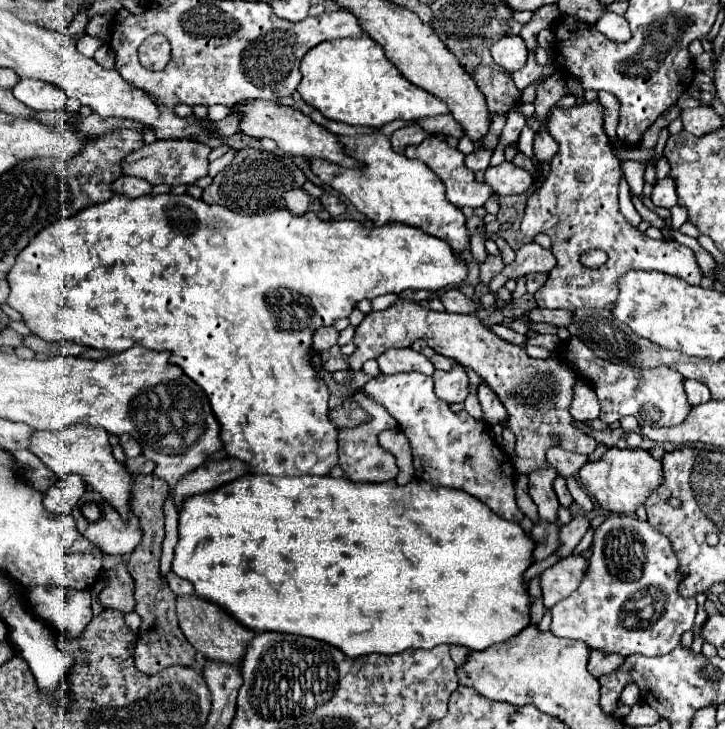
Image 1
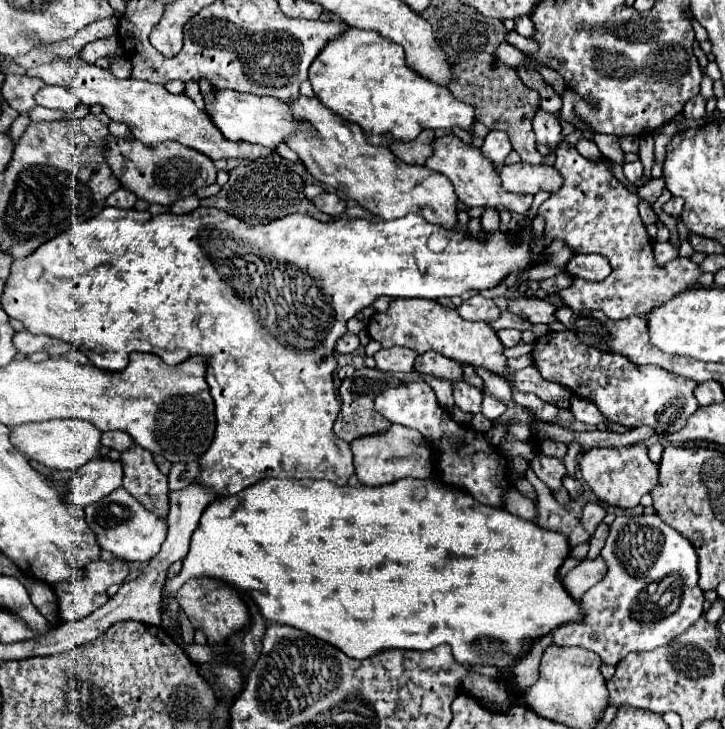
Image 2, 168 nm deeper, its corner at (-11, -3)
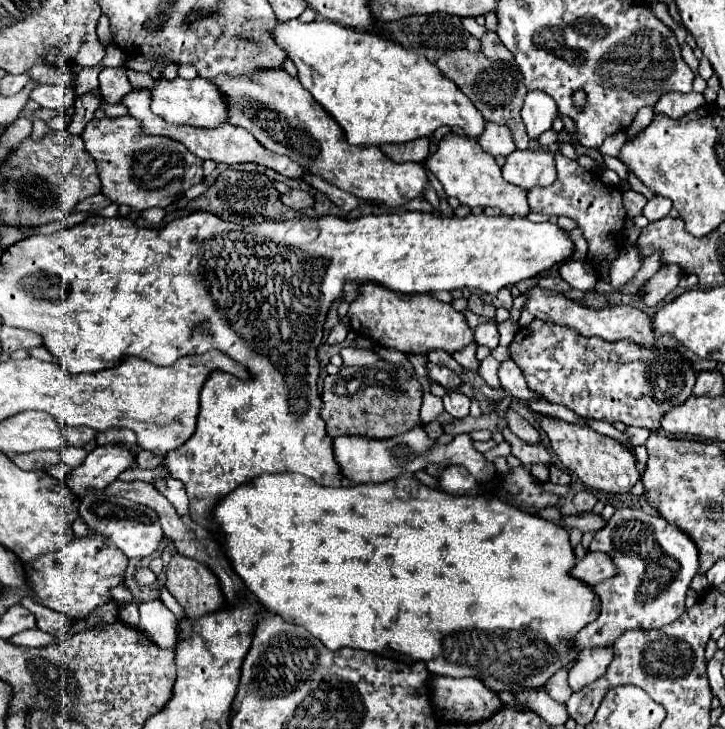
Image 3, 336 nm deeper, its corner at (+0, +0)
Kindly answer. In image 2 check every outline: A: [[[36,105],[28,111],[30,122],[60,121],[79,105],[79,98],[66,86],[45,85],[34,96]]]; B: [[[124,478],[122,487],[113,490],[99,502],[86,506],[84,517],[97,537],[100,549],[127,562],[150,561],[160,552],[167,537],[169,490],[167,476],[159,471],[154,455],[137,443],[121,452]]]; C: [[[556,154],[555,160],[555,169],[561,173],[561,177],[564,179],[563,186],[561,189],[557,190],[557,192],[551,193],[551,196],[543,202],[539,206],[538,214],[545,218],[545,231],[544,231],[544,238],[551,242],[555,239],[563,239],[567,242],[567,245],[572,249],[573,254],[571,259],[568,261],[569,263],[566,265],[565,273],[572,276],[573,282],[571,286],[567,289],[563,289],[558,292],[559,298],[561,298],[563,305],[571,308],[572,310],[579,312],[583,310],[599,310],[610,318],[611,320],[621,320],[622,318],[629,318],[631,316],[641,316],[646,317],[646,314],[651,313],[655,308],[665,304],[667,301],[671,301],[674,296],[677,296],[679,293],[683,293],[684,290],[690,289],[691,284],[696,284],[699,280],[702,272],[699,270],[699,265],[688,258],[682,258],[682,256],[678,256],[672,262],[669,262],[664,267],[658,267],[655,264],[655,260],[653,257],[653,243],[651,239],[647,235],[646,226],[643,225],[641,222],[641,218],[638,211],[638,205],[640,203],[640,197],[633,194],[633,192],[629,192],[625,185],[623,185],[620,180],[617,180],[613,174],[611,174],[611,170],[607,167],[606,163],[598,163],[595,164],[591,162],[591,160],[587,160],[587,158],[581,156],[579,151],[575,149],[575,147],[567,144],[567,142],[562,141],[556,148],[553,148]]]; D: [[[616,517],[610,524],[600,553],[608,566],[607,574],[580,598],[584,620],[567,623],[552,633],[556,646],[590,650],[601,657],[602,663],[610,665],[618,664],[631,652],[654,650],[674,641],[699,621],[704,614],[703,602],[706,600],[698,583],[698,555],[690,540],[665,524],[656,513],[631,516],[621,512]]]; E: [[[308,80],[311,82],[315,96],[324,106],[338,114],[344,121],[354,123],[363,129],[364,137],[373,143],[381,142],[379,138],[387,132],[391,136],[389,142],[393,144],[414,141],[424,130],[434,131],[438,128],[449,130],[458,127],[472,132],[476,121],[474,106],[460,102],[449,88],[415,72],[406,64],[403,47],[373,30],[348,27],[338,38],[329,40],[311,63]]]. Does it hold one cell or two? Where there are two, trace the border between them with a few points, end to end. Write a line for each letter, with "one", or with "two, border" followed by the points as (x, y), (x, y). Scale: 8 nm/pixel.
A: two, border (36, 105), (60, 109), (67, 113)
B: two, border (122, 487), (150, 511), (165, 518)
C: two, border (573, 253), (600, 253), (610, 268), (610, 272), (600, 281), (581, 277), (573, 279)
D: one
E: one

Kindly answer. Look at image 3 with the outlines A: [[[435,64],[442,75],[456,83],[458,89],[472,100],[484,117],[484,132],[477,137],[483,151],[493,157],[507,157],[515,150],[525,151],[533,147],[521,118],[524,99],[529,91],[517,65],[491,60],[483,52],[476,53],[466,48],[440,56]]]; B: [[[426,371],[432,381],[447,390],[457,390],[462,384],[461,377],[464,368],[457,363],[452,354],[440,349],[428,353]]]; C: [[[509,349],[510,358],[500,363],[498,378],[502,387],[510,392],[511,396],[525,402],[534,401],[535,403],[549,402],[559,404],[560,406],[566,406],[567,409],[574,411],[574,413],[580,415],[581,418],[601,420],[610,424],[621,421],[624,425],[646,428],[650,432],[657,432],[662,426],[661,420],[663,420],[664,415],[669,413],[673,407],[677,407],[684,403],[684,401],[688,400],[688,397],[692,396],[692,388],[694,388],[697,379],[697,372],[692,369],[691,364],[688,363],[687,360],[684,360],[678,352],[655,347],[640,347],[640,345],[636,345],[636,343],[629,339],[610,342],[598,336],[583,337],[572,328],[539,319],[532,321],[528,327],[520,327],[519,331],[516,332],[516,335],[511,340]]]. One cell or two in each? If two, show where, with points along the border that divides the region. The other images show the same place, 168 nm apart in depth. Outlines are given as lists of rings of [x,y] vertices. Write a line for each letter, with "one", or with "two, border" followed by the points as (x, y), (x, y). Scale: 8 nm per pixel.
A: two, border (485, 122), (494, 121), (503, 124), (509, 130), (516, 149)
B: two, border (427, 361), (447, 366), (458, 376)
C: two, border (510, 358), (521, 371), (526, 383), (546, 401)

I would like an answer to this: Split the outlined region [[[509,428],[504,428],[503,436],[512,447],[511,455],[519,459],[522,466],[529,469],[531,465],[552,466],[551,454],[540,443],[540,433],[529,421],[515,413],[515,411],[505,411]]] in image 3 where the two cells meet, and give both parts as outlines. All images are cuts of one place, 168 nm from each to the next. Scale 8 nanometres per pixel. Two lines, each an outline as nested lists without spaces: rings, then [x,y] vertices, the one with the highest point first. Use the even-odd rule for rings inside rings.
[[[512,410],[505,411],[505,417],[508,419],[510,431],[520,438],[521,441],[529,444],[541,444],[538,429],[533,427],[524,417]]]
[[[504,428],[502,433],[507,443],[512,447],[511,455],[517,457],[525,468],[529,469],[531,465],[546,465],[550,468],[553,465],[551,454],[542,444],[529,444],[521,441],[510,431],[510,428]]]

